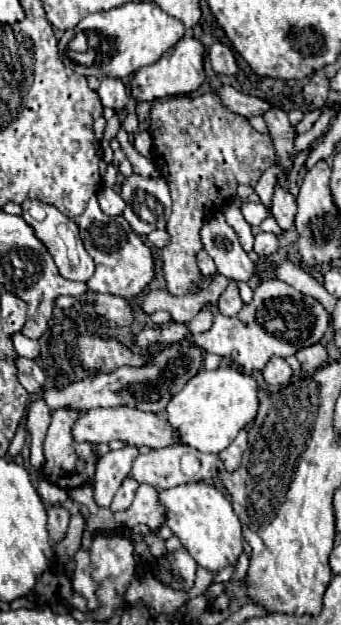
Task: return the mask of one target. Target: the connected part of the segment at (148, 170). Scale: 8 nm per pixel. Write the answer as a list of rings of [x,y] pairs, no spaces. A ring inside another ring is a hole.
[[[124,129],[118,131],[116,139],[120,141],[122,151],[126,153],[126,159],[132,163],[132,167],[134,167],[134,171],[136,171],[138,175],[144,175],[144,177],[152,177],[152,175],[154,175],[154,177],[156,177],[156,173],[158,173],[156,163],[154,163],[152,159],[148,159],[148,157],[142,157],[142,155],[130,145],[130,141],[128,141],[128,133],[124,131]]]

